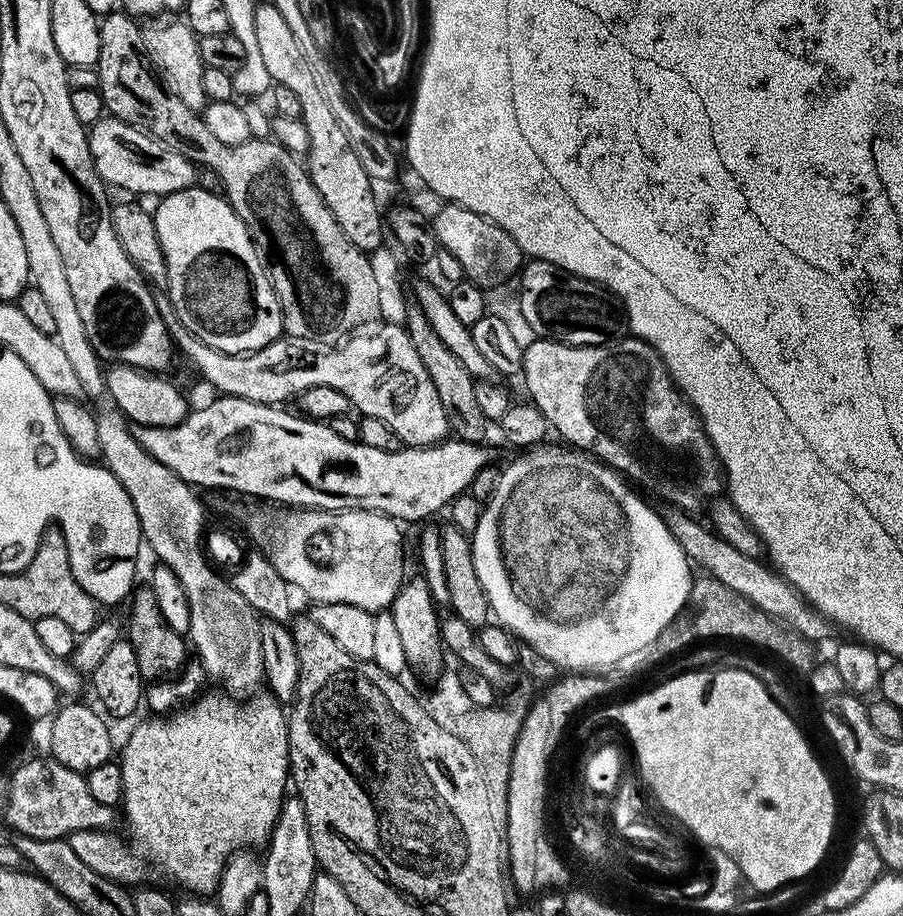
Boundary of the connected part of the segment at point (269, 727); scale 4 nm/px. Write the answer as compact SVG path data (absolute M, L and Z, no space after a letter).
M267 690L253 695L250 702L241 702L239 699L233 698L228 694L221 695L222 696L219 696L216 692L208 692L205 696L200 694L191 702L167 714L149 715L149 720L142 721L141 724L129 734L128 741L124 744L124 753L122 753L120 757L118 756L118 763L122 770L122 790L124 791L122 797L122 820L128 823L129 834L137 840L136 852L122 837L115 836L115 831L101 830L99 828L82 830L81 832L75 832L73 836L67 837L67 841L70 850L74 850L74 854L78 854L78 858L82 858L82 862L86 862L86 866L98 870L98 874L110 878L115 884L140 886L147 881L144 879L148 876L148 864L144 860L149 860L170 883L177 884L178 887L184 888L180 890L188 894L208 898L215 893L216 887L220 884L220 876L224 872L224 867L227 866L228 860L235 852L256 850L259 849L259 844L260 847L267 845L268 839L272 836L274 826L280 817L280 811L284 805L286 793L290 788L288 718L280 701L274 699L272 693Z

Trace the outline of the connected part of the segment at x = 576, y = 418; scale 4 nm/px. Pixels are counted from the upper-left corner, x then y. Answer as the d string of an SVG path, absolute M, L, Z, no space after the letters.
M539 338L529 341L523 345L522 369L527 399L546 414L549 429L555 435L557 432L565 445L595 456L631 481L637 489L645 488L640 490L649 497L657 496L665 500L665 505L689 514L695 513L695 508L703 500L704 504L721 495L722 465L708 442L696 409L682 395L662 358L646 341L621 338L602 346L570 346Z

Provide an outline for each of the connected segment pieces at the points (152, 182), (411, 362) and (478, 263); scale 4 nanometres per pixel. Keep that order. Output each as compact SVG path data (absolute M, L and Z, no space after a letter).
M105 118L91 125L88 145L96 173L105 185L121 188L124 192L137 192L140 196L159 198L196 184L197 165L178 154L160 140L148 136L133 124L115 118Z
M165 287L152 288L152 297L158 314L162 316L169 336L173 340L175 349L180 351L192 362L199 374L214 388L216 392L225 396L246 398L248 401L262 402L263 404L279 405L286 399L299 397L301 393L314 386L331 386L346 395L349 405L363 417L376 418L384 423L399 436L405 447L425 448L439 444L447 439L450 429L442 402L434 382L422 364L418 352L414 350L413 342L403 325L388 323L383 320L363 321L354 328L351 334L341 343L340 348L326 350L313 354L307 341L298 341L291 338L281 338L267 344L262 350L251 353L229 353L211 347L202 342L178 318L172 299L168 296Z
M445 203L443 207L434 216L436 238L439 247L450 250L450 254L454 254L458 262L462 262L462 270L467 279L480 288L491 290L519 273L526 257L518 242L514 242L514 238L510 238L506 230L502 230L485 216L474 214L474 210L466 210L462 206L449 203Z

